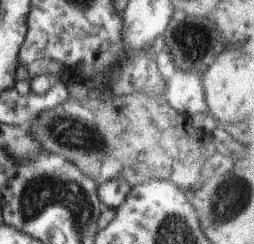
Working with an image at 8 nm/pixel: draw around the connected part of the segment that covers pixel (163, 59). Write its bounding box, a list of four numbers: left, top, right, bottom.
[157,48,206,117]

